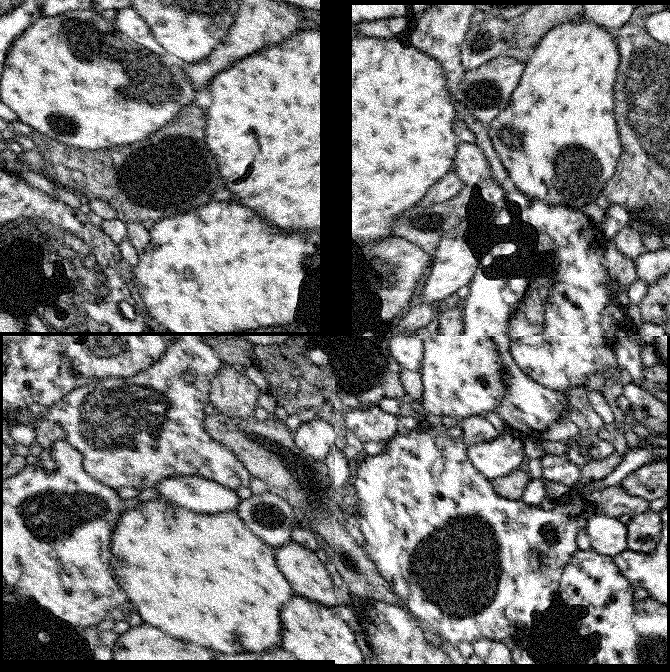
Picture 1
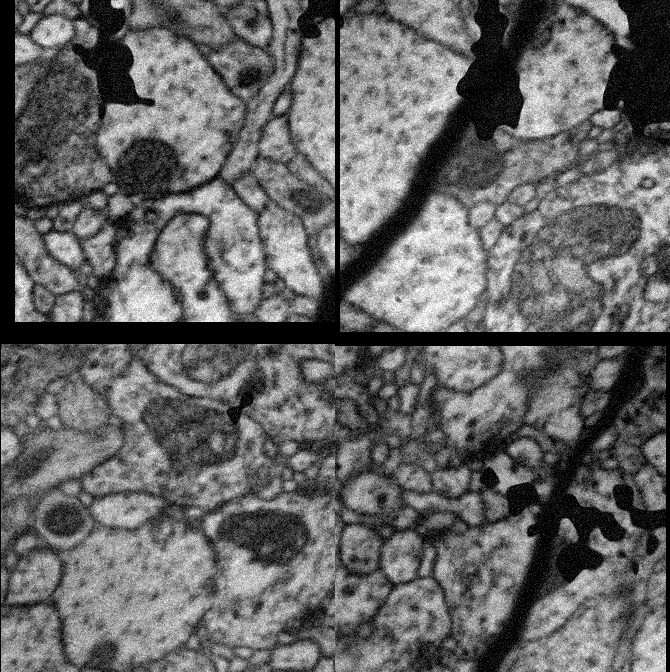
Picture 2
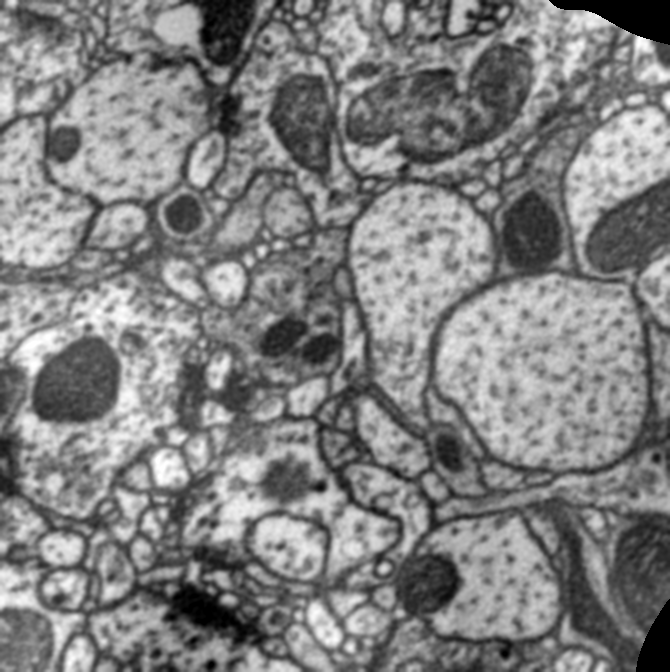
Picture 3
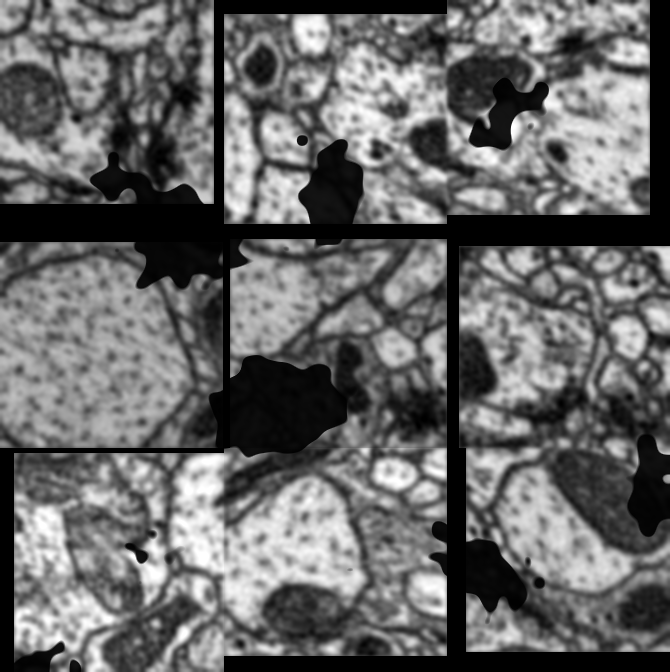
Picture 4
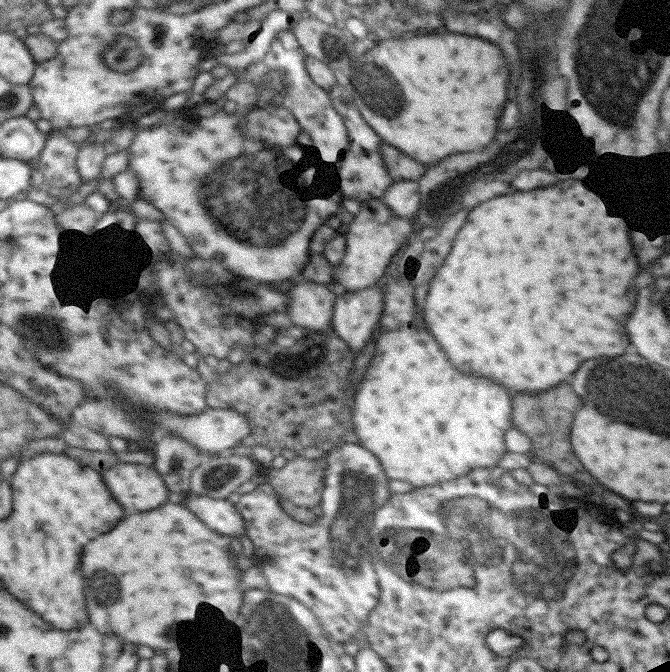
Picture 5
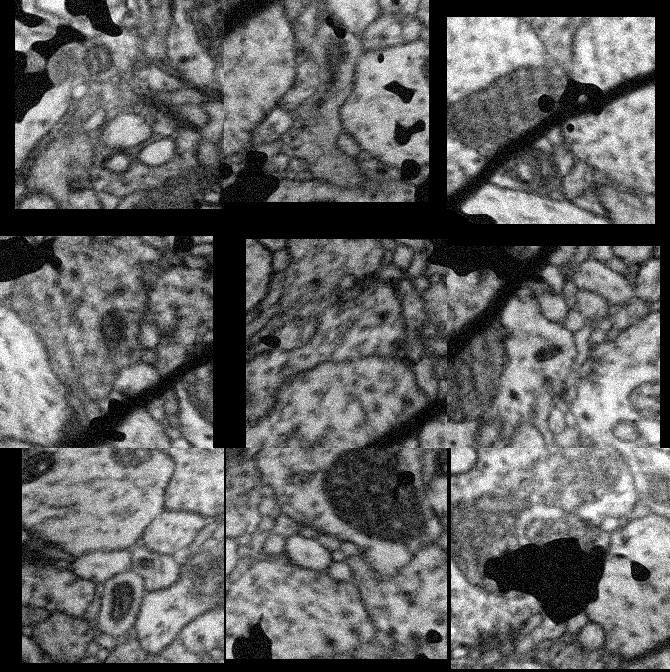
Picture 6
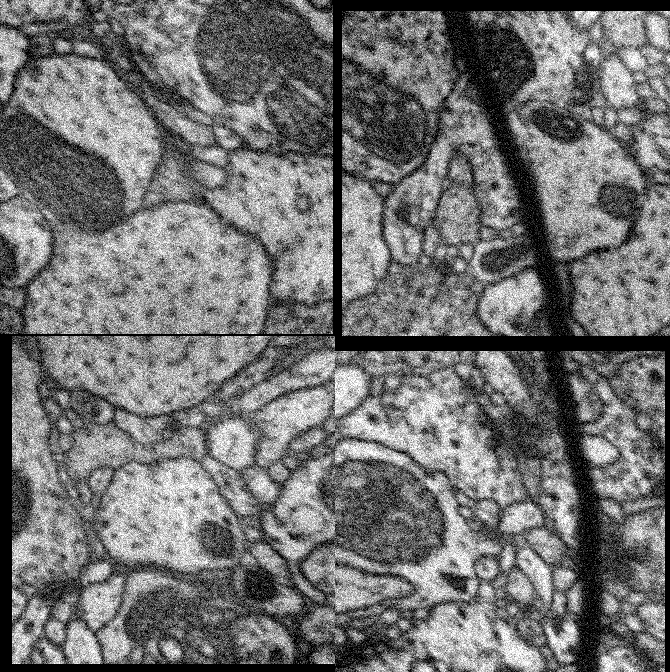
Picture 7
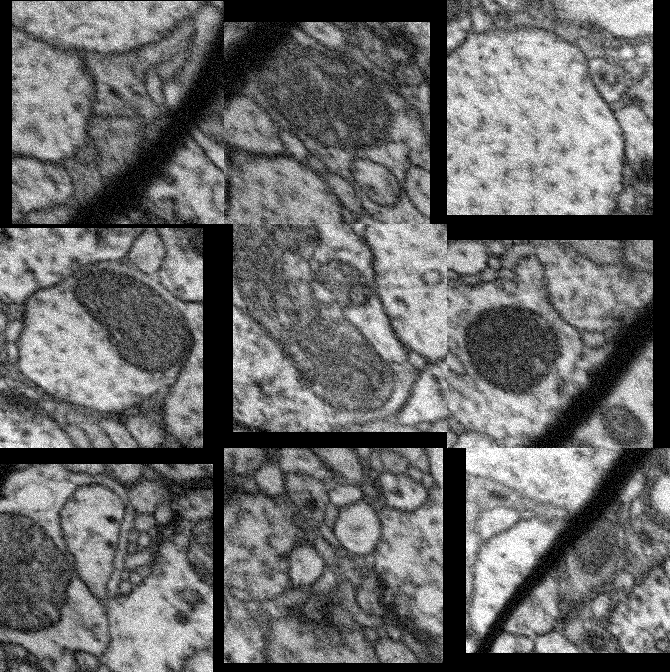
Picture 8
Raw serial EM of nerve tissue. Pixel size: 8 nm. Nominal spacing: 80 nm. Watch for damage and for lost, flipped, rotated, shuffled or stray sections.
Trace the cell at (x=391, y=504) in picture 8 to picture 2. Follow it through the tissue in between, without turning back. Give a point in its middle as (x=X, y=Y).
(x=358, y=553)

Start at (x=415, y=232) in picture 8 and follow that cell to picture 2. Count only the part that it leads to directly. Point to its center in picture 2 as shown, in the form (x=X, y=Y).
(x=406, y=257)

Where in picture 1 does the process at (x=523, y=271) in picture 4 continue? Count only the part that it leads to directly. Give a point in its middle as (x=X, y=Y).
(x=503, y=455)

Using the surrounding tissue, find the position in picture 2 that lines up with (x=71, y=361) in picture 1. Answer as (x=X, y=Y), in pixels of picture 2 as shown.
(x=248, y=383)

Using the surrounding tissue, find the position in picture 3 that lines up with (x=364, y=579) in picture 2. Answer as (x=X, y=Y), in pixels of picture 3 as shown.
(x=33, y=581)

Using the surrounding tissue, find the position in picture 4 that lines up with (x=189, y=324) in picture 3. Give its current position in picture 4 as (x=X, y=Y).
(x=363, y=56)

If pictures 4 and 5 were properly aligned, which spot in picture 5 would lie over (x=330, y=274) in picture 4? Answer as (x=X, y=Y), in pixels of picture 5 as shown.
(x=404, y=315)

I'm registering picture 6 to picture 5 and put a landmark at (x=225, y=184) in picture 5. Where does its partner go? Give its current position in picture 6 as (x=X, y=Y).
(x=482, y=346)

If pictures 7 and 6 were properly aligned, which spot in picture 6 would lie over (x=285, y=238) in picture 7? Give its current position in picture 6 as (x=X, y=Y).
(x=669, y=610)

